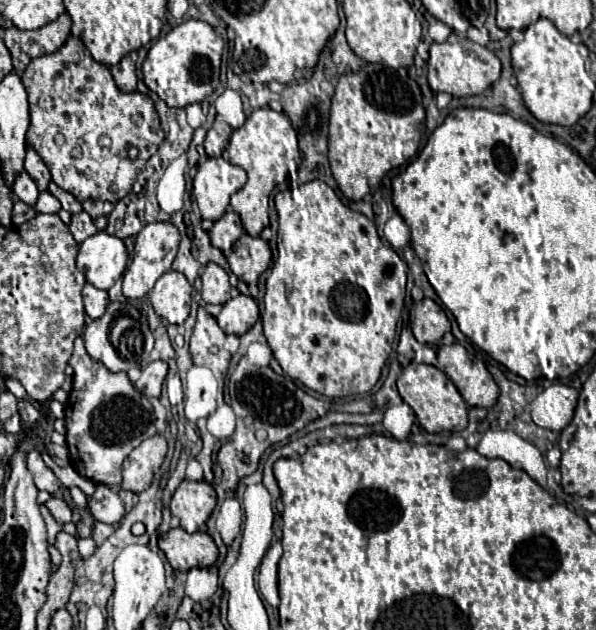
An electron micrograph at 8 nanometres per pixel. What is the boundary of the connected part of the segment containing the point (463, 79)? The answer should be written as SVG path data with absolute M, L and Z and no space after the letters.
M452 33L444 43L432 43L430 47L430 57L428 57L428 83L434 93L450 93L454 97L470 97L470 95L480 95L484 93L492 83L500 79L500 61L498 57L470 41L464 35Z

